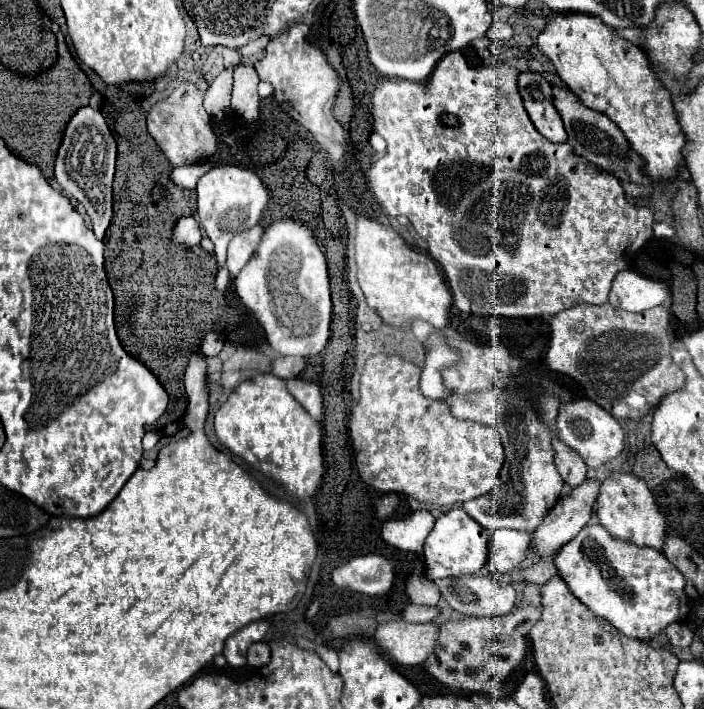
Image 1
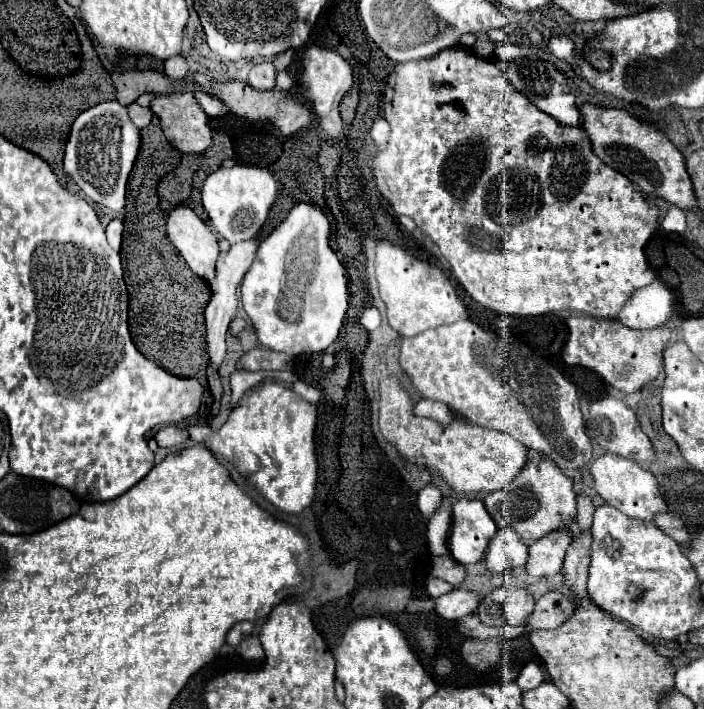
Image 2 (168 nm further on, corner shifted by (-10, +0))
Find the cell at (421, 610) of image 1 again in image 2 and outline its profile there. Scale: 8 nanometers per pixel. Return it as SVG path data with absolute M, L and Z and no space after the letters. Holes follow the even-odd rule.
M452 590L450 594L444 594L436 598L436 612L446 620L458 620L468 614L472 614L480 604L480 594L472 590Z

